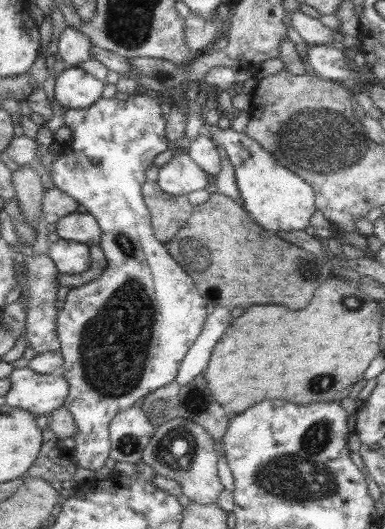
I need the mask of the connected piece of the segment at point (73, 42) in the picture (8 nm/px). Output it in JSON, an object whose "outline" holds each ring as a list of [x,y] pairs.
{"outline":[[[66,27],[58,38],[57,57],[68,63],[71,67],[93,60],[93,39],[85,35],[83,31],[76,30],[73,27]]]}

